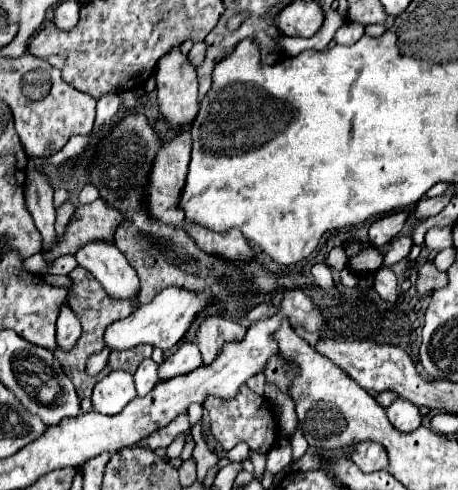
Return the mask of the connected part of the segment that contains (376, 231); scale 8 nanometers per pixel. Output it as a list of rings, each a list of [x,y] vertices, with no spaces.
[[[401,211],[401,213],[393,213],[393,215],[385,215],[377,221],[371,223],[369,227],[369,241],[375,245],[375,247],[385,247],[405,225],[409,213]]]

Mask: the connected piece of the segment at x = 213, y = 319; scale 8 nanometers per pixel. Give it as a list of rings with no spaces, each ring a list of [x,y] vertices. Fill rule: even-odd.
[[[207,315],[199,325],[197,341],[195,341],[201,349],[203,363],[211,363],[225,341],[243,339],[245,331],[247,329],[235,321],[227,321],[219,315]]]

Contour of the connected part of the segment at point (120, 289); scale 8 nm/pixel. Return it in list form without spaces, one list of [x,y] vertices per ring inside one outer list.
[[[95,241],[81,247],[77,253],[77,263],[85,267],[111,295],[111,299],[117,301],[129,301],[133,309],[137,309],[139,303],[139,277],[135,269],[129,265],[127,257],[109,243]]]

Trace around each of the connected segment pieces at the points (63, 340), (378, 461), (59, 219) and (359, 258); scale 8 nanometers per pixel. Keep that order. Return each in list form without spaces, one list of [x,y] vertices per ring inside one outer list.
[[[65,303],[61,307],[59,319],[57,319],[57,347],[63,351],[71,351],[71,347],[75,347],[79,335],[81,335],[79,319],[71,311],[71,307]]]
[[[363,441],[355,445],[355,451],[351,453],[351,461],[363,471],[363,473],[373,473],[379,469],[385,469],[389,465],[387,453],[379,443],[373,441]]]
[[[66,201],[56,210],[55,230],[58,237],[63,237],[63,235],[65,235],[65,228],[69,223],[74,210],[75,207],[69,201]]]
[[[353,243],[353,245],[345,245],[345,251],[349,255],[349,269],[355,275],[377,271],[379,265],[381,265],[381,261],[383,261],[381,253],[377,249],[373,249],[373,247],[359,251],[359,245]]]

